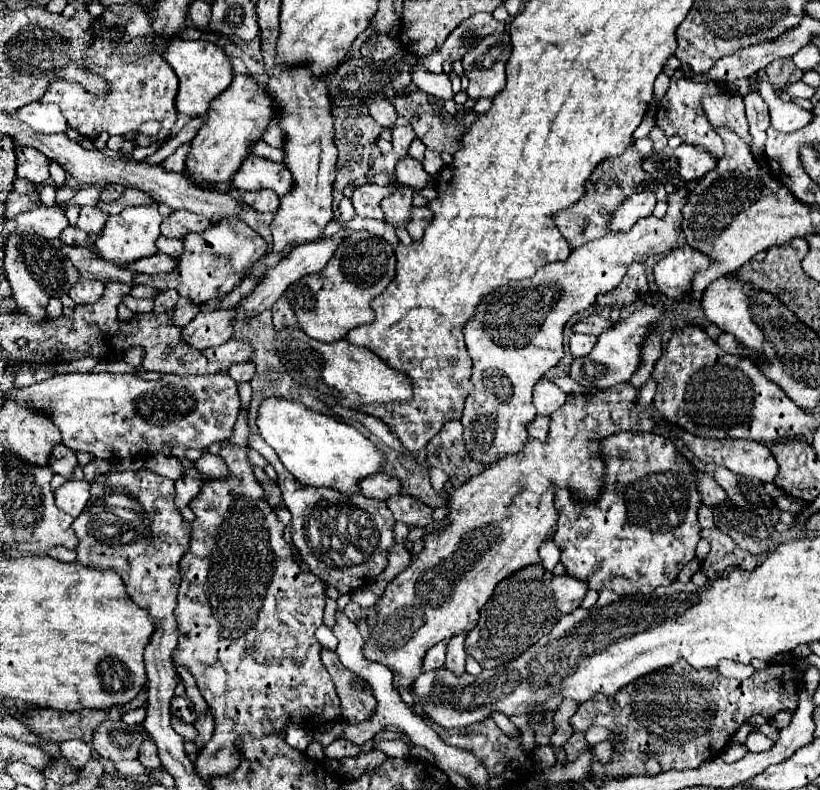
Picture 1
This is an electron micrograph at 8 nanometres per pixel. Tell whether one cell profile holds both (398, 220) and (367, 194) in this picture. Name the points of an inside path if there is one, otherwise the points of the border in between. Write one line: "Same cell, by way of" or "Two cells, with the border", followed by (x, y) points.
Two cells, with the border (385, 220), (385, 213), (383, 213), (383, 209), (381, 209), (381, 201), (385, 199), (385, 197), (392, 195), (396, 191), (396, 185), (393, 183)

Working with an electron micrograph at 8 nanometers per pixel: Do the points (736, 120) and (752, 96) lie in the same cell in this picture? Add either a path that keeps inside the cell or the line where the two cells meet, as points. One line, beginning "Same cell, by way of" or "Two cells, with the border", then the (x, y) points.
Two cells, with the border (743, 98), (743, 103), (746, 111), (746, 118), (748, 121), (749, 133), (753, 138), (753, 146), (752, 148), (750, 148)

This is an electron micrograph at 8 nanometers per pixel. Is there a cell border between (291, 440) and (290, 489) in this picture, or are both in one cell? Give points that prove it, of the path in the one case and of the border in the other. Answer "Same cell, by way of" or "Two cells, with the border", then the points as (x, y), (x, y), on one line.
Two cells, with the border (258, 432), (265, 440), (265, 443), (268, 443), (277, 452), (281, 463), (287, 468), (287, 471), (290, 471), (303, 485), (330, 488)

